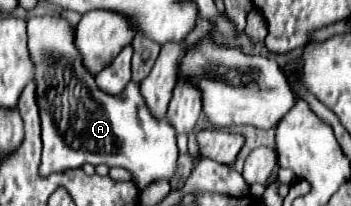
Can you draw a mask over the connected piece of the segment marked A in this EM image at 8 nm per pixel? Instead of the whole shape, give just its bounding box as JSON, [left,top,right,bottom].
[27,16,177,190]

